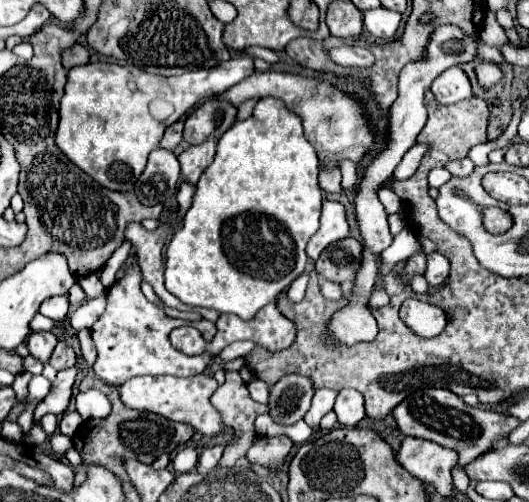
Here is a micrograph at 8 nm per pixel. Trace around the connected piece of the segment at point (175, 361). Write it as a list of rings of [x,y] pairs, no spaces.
[[[138,265],[126,269],[116,285],[110,287],[108,305],[104,315],[92,325],[92,339],[98,349],[98,359],[94,363],[94,373],[98,379],[120,387],[124,381],[136,375],[174,375],[174,377],[194,377],[206,369],[212,355],[202,353],[198,357],[188,357],[176,351],[168,339],[170,331],[186,325],[188,321],[168,317],[160,307],[150,303],[144,293],[140,293],[142,273]]]

